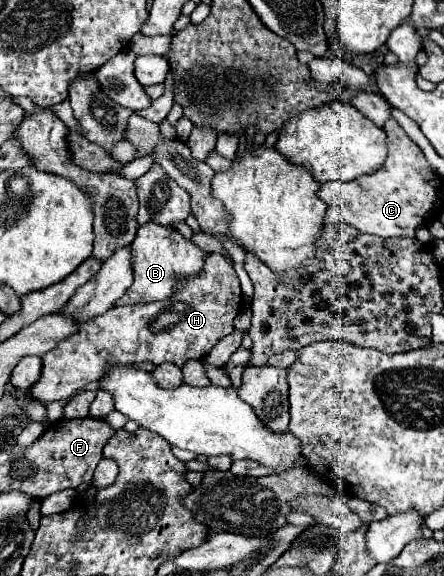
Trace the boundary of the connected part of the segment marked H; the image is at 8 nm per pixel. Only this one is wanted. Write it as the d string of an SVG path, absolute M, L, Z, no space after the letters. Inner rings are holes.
M221 253L207 255L203 275L187 279L171 299L149 305L111 307L103 315L83 323L77 335L67 337L55 349L43 355L41 379L29 389L41 403L71 397L73 391L105 375L107 365L149 361L153 365L173 363L183 367L191 359L203 359L209 351L233 331L233 321L243 301L235 269Z

